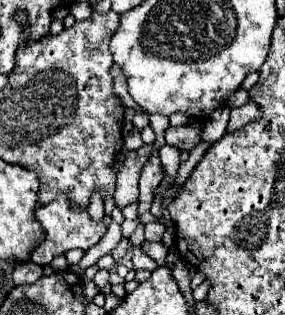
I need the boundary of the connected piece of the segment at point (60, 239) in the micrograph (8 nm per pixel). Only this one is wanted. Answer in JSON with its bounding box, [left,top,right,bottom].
[31,195,105,265]

